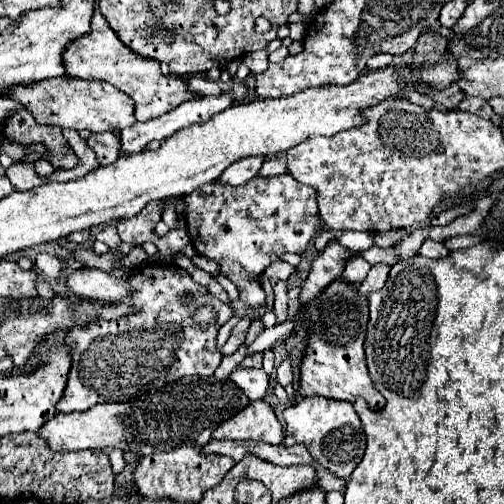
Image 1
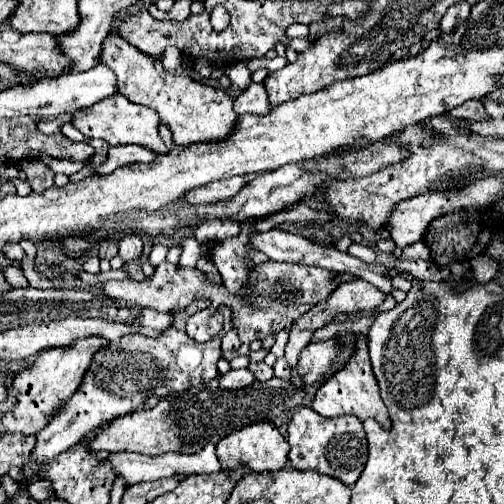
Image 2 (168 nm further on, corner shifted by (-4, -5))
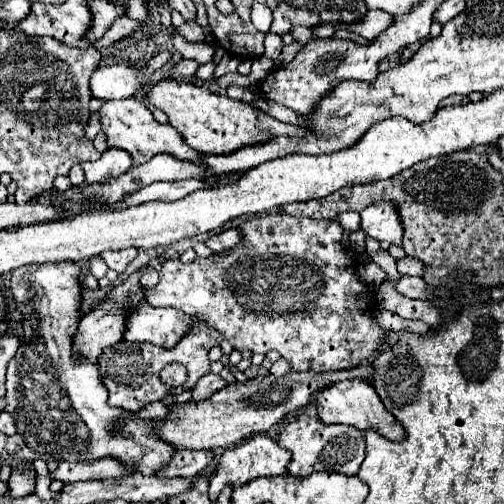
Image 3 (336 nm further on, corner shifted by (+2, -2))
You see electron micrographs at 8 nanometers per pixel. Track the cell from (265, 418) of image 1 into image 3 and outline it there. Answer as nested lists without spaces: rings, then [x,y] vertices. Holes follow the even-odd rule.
[[[255,435],[245,439],[239,447],[227,449],[221,455],[221,463],[219,469],[215,473],[215,477],[211,479],[211,489],[209,489],[209,497],[215,503],[221,489],[225,485],[233,485],[233,487],[241,487],[257,477],[275,477],[275,475],[285,475],[287,473],[287,465],[291,461],[291,453],[287,449],[281,449],[273,439],[269,439],[267,435]]]

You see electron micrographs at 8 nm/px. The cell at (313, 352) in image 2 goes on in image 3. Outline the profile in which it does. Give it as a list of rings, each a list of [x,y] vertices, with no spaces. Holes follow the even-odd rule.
[[[265,213],[265,215],[257,215],[253,219],[241,221],[237,229],[241,231],[243,239],[237,247],[233,247],[229,251],[215,253],[211,257],[197,257],[191,263],[181,263],[179,259],[165,261],[157,287],[145,289],[147,303],[153,307],[175,307],[175,309],[179,309],[191,317],[201,319],[211,329],[219,331],[225,337],[225,341],[229,341],[233,345],[233,349],[237,349],[237,351],[251,351],[251,353],[261,353],[261,355],[267,351],[279,351],[281,357],[285,357],[285,361],[291,365],[291,371],[315,371],[315,373],[319,371],[321,373],[321,371],[329,371],[329,369],[351,369],[351,367],[371,359],[377,351],[383,349],[385,329],[373,317],[375,303],[371,299],[371,291],[355,273],[357,261],[347,253],[347,249],[341,243],[343,227],[337,221],[333,221],[333,219],[317,221],[317,219],[309,219],[309,217],[291,217],[287,213]]]

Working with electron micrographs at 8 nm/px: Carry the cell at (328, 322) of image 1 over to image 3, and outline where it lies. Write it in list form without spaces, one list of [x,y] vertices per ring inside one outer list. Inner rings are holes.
[[[341,381],[337,385],[331,385],[329,389],[323,389],[321,393],[317,393],[317,411],[319,411],[319,419],[325,425],[343,423],[343,425],[351,425],[359,431],[373,429],[373,431],[377,431],[379,435],[383,435],[391,441],[405,439],[405,429],[385,409],[377,391],[373,389],[373,385],[365,385],[365,381]]]

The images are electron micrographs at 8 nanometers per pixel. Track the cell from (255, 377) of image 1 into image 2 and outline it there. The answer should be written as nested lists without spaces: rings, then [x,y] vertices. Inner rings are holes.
[[[243,368],[243,370],[229,370],[227,374],[223,374],[219,386],[227,388],[227,390],[237,390],[237,388],[251,386],[253,382],[255,382],[255,376],[251,376],[251,372],[247,368]]]

